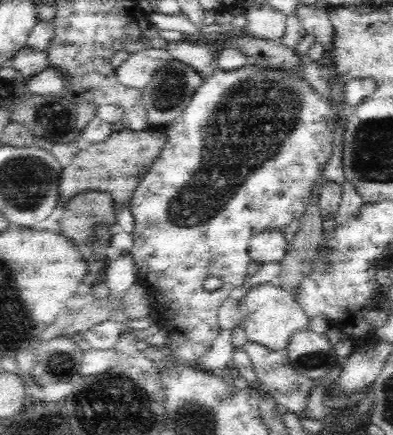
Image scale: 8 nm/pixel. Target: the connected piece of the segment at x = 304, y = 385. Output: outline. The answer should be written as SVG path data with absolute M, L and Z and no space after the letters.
M246 341L242 348L246 350L250 362L253 364L257 378L256 388L259 393L269 394L277 405L283 406L288 412L295 413L299 416L299 419L308 418L306 409L314 382L309 380L306 375L297 373L289 365L286 349L269 350L267 347L252 343L251 341Z

